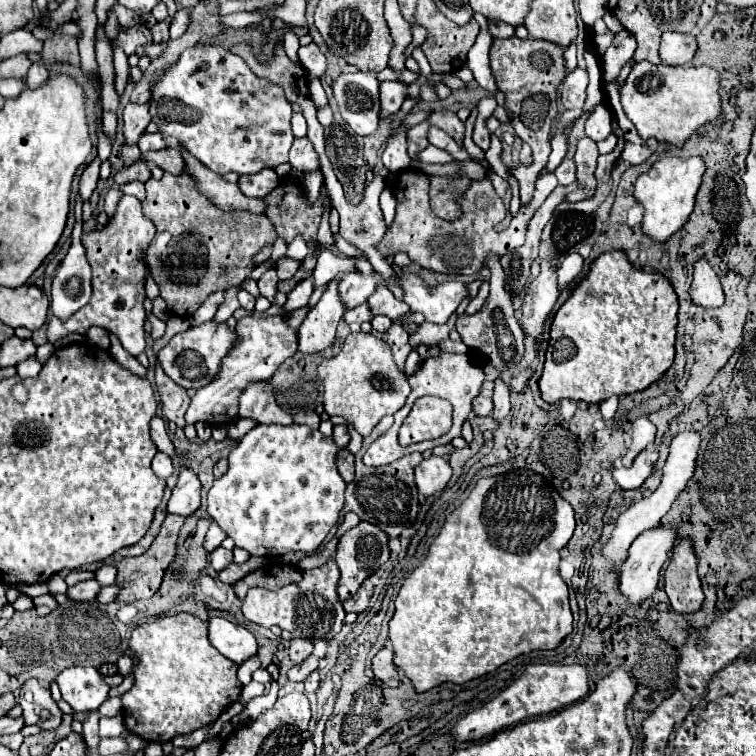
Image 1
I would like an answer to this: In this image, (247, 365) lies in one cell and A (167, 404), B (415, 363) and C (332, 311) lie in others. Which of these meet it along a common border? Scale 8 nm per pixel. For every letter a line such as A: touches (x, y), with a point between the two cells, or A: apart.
A: touches (185, 412)
B: apart
C: touches (297, 342)

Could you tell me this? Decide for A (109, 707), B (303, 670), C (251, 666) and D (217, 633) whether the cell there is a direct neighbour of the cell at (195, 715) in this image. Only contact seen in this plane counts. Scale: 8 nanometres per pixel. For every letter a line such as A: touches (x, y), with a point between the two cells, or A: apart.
A: touches (121, 705)
B: apart
C: touches (237, 676)
D: touches (217, 648)

